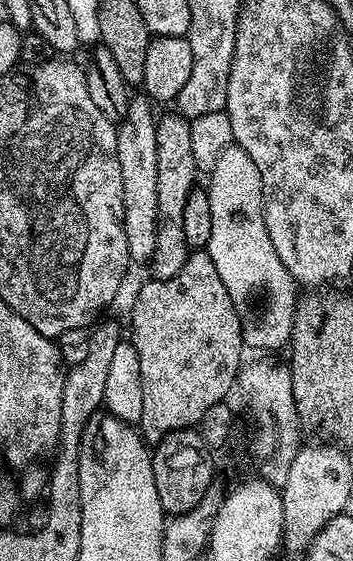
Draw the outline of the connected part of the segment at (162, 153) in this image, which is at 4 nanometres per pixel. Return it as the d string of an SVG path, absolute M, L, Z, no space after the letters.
M170 113L161 115L157 120L157 148L159 149L159 217L155 233L155 253L147 267L151 269L152 278L166 279L175 277L189 260L190 248L183 237L183 208L187 197L193 192L198 182L199 172L195 165L195 153L191 149L190 120Z

